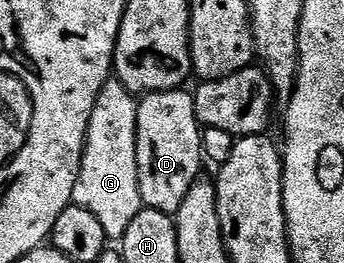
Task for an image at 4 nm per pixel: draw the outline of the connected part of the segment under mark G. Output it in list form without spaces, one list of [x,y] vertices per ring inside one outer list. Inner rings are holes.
[[[108,79],[91,114],[81,169],[77,185],[73,189],[74,206],[89,209],[89,213],[101,221],[101,229],[105,229],[108,240],[111,241],[122,240],[133,217],[137,217],[137,213],[144,208],[137,177],[138,108],[136,96],[125,89],[119,79]]]

